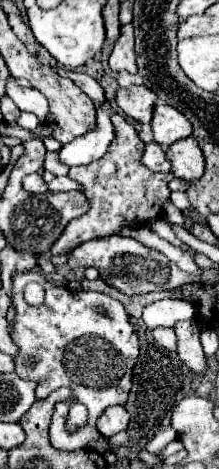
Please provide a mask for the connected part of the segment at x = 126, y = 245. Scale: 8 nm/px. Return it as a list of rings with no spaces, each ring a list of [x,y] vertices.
[[[106,236],[106,238],[96,238],[90,242],[82,242],[80,246],[74,248],[68,266],[94,266],[100,272],[100,278],[118,288],[124,294],[146,294],[146,292],[158,292],[158,290],[176,290],[182,284],[192,284],[194,276],[182,272],[174,262],[170,262],[164,254],[158,250],[152,250],[144,244],[140,244],[134,238],[124,238],[124,236]]]

